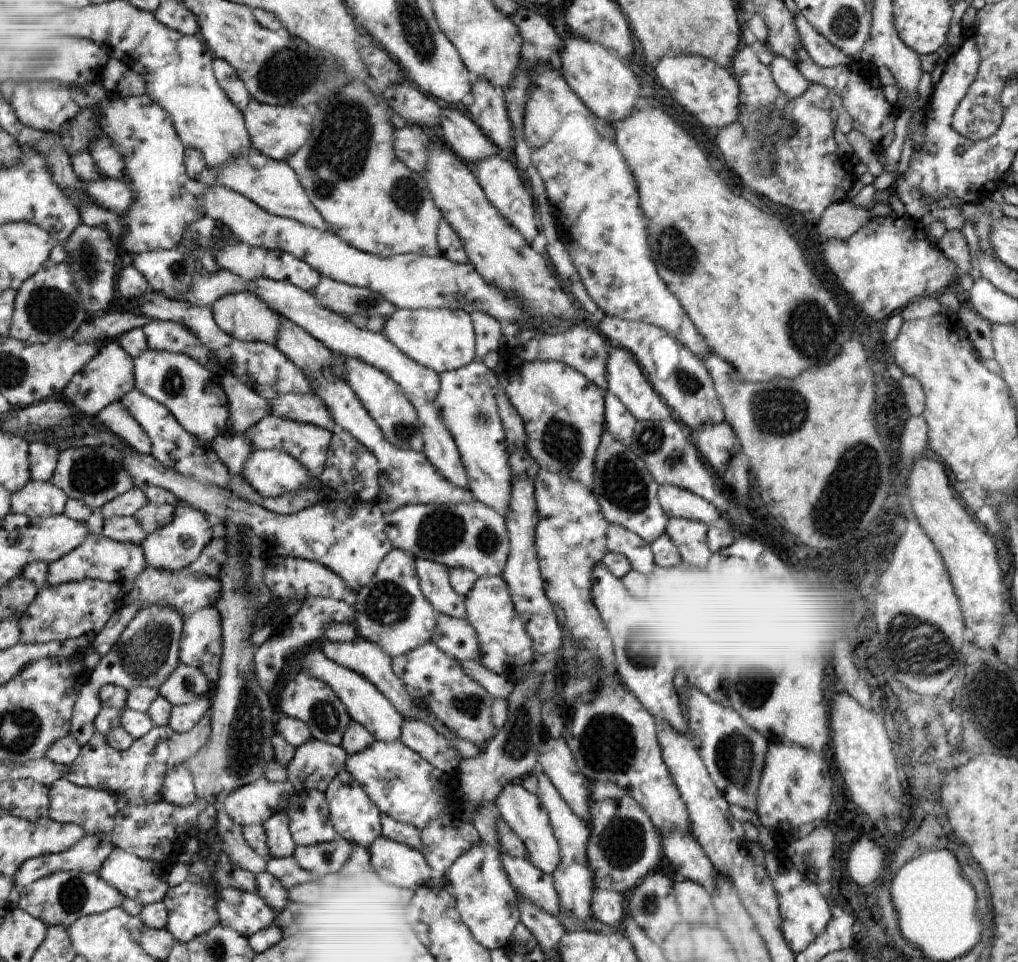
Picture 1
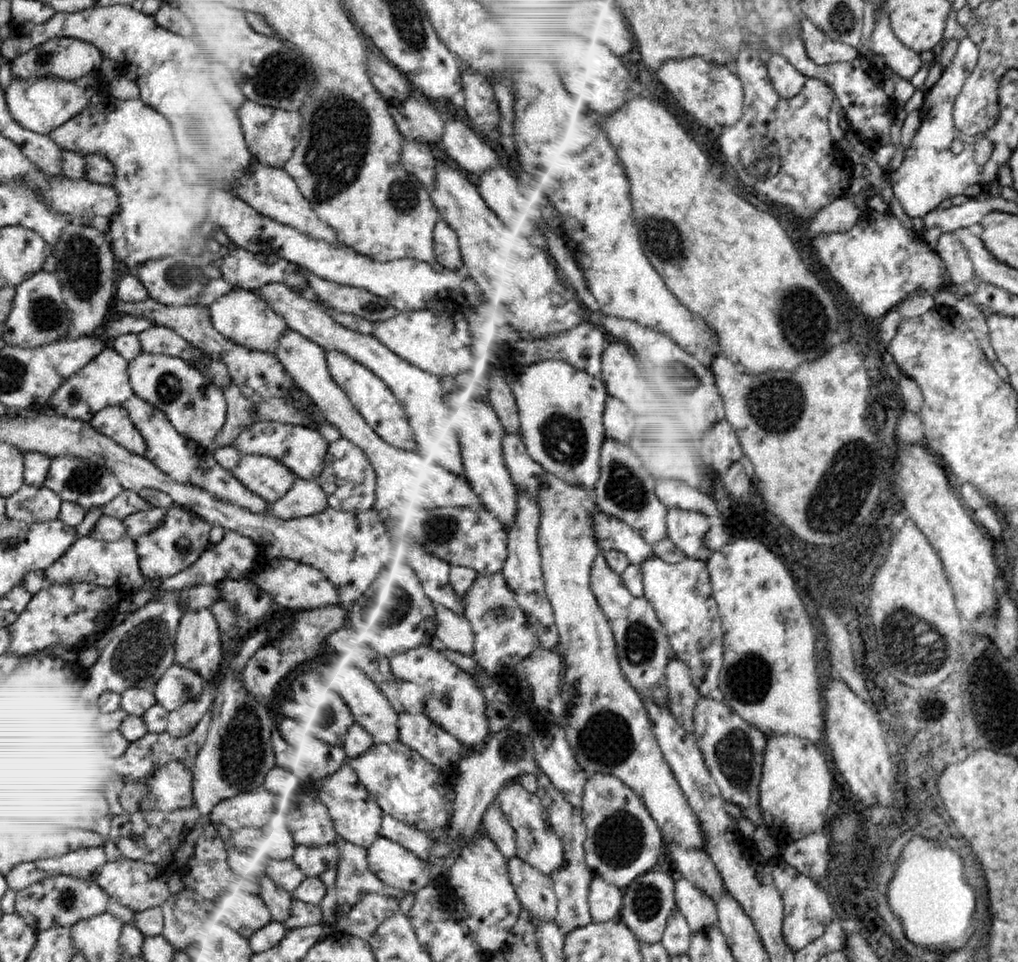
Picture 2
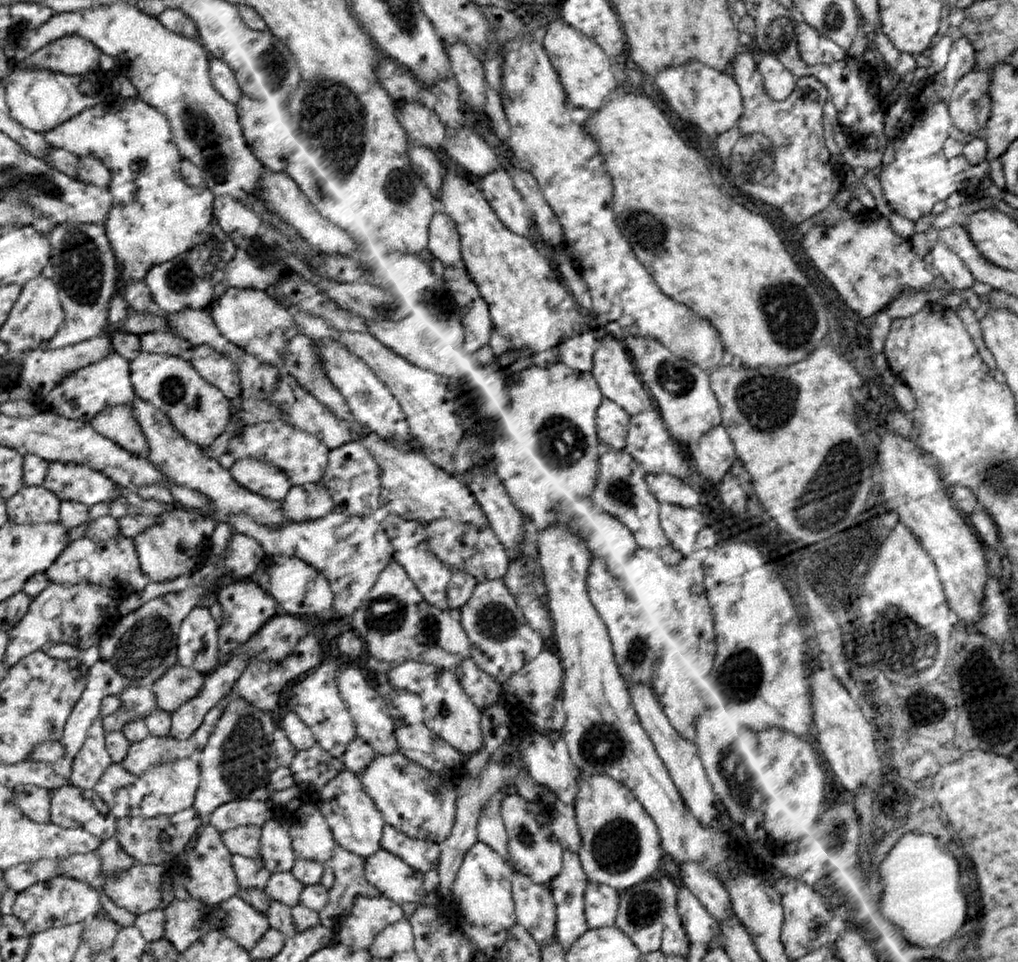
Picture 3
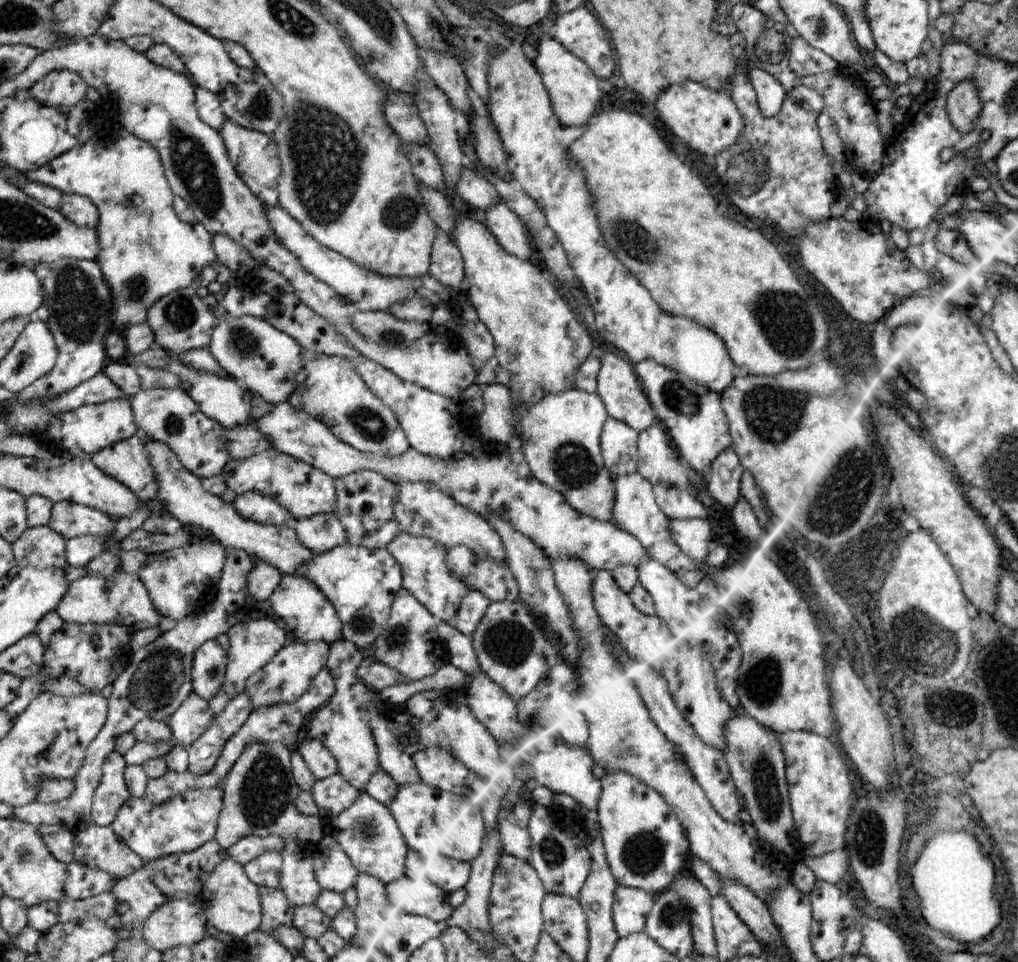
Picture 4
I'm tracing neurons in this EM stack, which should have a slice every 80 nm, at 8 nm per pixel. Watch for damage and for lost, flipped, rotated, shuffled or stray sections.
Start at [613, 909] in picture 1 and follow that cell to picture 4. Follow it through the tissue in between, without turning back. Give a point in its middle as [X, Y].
[631, 908]

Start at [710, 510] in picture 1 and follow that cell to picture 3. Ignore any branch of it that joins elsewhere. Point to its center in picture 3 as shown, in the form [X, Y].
[667, 491]

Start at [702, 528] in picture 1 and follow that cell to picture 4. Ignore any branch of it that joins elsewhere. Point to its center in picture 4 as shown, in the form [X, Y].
[692, 536]

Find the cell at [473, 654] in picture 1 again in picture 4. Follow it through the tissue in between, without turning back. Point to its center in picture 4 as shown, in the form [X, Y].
[463, 657]

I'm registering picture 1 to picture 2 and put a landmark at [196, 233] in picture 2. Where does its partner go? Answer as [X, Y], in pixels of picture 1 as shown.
[197, 230]

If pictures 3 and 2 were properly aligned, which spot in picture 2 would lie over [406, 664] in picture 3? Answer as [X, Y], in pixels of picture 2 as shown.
[404, 658]

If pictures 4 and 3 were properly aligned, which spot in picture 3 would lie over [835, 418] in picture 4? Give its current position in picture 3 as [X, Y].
[823, 408]

